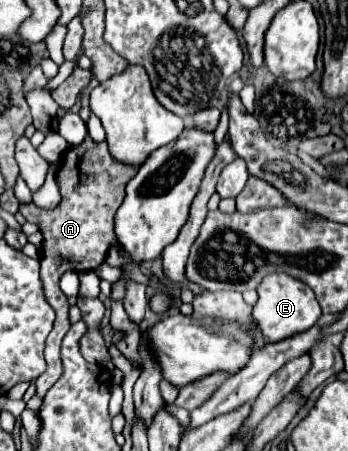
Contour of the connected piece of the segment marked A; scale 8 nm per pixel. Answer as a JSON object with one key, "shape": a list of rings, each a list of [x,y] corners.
{"shape":[[[89,135],[83,143],[71,145],[65,151],[63,165],[57,173],[57,185],[61,191],[61,203],[53,209],[39,209],[35,203],[21,203],[19,211],[25,215],[29,223],[35,223],[43,235],[43,253],[41,253],[41,281],[45,287],[45,297],[49,305],[55,309],[57,319],[53,331],[45,342],[46,371],[35,381],[36,392],[43,398],[45,391],[53,385],[53,381],[61,375],[61,339],[69,331],[69,303],[63,291],[59,289],[61,275],[69,269],[85,272],[95,270],[103,261],[109,245],[115,241],[113,217],[117,207],[123,203],[125,185],[135,177],[137,167],[119,163],[111,157],[107,143],[95,143]]]}

